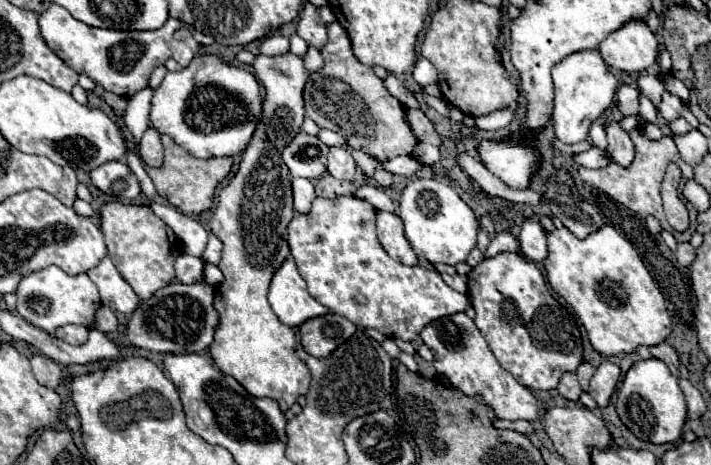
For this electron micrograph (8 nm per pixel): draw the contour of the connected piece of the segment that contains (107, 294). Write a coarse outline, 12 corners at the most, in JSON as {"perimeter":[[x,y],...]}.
{"perimeter":[[108,255],[88,277],[102,305],[124,315],[140,299]]}

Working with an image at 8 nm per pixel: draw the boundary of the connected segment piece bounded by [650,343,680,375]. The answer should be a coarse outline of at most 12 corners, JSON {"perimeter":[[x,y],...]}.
{"perimeter":[[668,343],[650,347],[656,359],[664,361],[678,375],[676,351]]}

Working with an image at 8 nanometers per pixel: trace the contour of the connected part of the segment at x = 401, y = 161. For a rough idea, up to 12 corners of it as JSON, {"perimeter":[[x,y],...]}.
{"perimeter":[[410,155],[394,157],[382,167],[394,175],[412,177],[422,167]]}

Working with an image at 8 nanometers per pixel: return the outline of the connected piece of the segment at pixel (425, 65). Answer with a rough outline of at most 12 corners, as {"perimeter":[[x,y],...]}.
{"perimeter":[[418,59],[412,73],[418,85],[438,83],[436,67]]}

